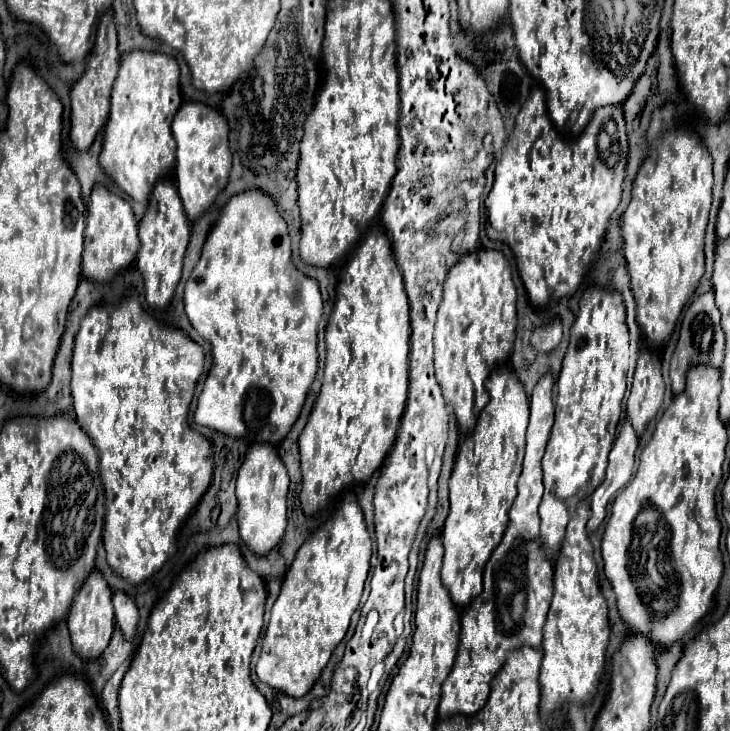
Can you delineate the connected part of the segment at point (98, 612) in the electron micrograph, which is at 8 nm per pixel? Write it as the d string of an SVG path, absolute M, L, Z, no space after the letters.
M94 571L86 579L80 593L76 595L70 615L68 615L68 631L72 637L74 651L82 659L98 659L104 653L104 649L108 647L110 637L114 633L114 607L112 607L112 589L108 587L108 583L104 581L100 571Z

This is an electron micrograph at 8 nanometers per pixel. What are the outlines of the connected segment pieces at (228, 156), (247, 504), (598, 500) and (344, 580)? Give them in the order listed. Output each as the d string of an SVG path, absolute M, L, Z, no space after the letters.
M186 101L180 111L174 117L172 123L174 139L178 143L176 151L176 187L180 193L180 199L184 203L184 211L190 221L196 221L202 213L210 209L210 205L216 201L218 193L226 187L228 175L232 169L232 153L228 147L228 123L222 113L216 109Z
M254 443L244 463L238 471L236 481L236 497L238 497L238 513L236 521L240 527L240 537L248 545L248 549L256 555L268 555L284 537L286 531L286 497L288 497L288 471L278 457L276 449L268 443Z
M626 421L608 455L606 477L604 477L602 485L590 497L592 515L588 519L588 531L598 529L598 525L604 521L604 517L608 513L608 505L612 503L616 493L630 481L636 447L638 447L638 437L636 437L632 425Z
M346 495L340 501L334 515L316 533L312 533L310 539L300 547L294 563L290 565L290 569L284 577L280 595L272 607L272 617L270 617L270 623L268 623L268 629L264 635L262 653L254 667L260 681L268 683L274 691L280 691L280 693L292 695L292 697L306 695L314 687L314 683L320 677L322 669L326 667L332 651L344 639L344 635L350 627L350 619L360 603L364 583L368 577L370 555L372 555L372 545L370 545L370 535L368 535L368 529L364 523L362 509L354 495Z

